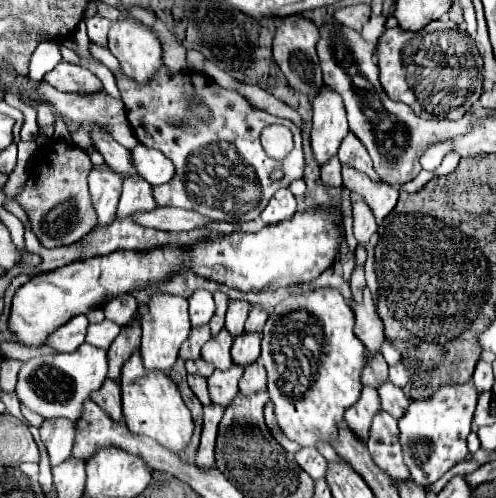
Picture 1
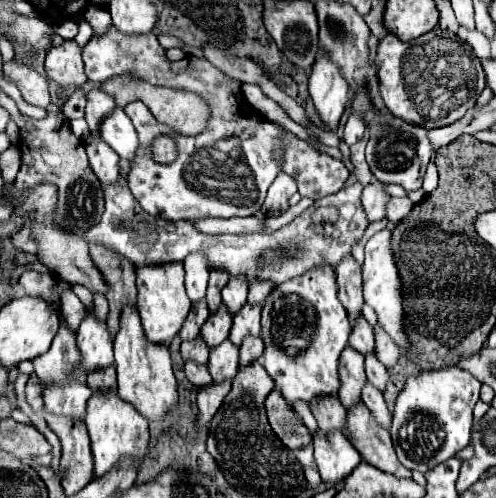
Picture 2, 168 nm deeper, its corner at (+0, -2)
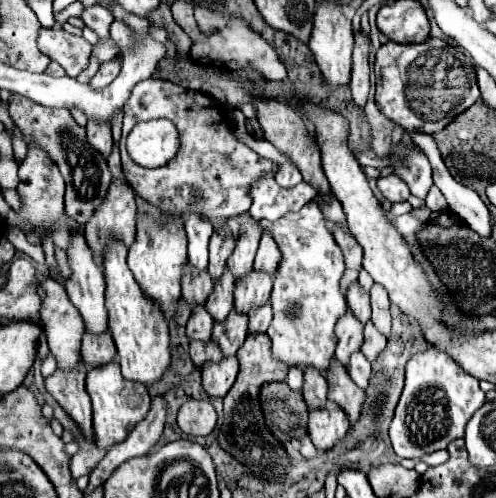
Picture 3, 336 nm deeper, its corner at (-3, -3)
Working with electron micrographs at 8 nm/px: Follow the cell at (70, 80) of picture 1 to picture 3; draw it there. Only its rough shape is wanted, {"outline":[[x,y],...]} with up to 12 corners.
{"outline":[[41,29],[39,49],[69,77],[87,69],[93,47],[63,29]]}

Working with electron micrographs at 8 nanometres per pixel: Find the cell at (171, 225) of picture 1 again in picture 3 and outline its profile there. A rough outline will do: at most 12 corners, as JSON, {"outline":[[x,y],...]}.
{"outline":[[315,201],[259,221],[281,249],[273,355],[327,375],[343,253]]}

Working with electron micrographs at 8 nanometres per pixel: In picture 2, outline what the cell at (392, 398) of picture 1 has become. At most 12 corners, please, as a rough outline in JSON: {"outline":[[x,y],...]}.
{"outline":[[376,352],[366,358],[366,378],[384,390],[388,382],[388,372],[380,366]]}

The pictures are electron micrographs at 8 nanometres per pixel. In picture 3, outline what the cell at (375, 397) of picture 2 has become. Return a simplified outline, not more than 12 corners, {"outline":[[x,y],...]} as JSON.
{"outline":[[363,353],[351,359],[349,375],[361,389],[369,387],[371,365]]}

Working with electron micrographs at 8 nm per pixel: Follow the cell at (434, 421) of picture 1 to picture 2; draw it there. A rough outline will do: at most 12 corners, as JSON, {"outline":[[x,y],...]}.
{"outline":[[418,370],[392,412],[408,470],[468,446],[480,382],[466,370]]}

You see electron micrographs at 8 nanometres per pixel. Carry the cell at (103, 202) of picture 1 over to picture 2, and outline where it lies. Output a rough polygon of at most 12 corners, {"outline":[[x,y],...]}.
{"outline":[[100,138],[86,140],[92,170],[104,186],[116,182],[118,154]]}

